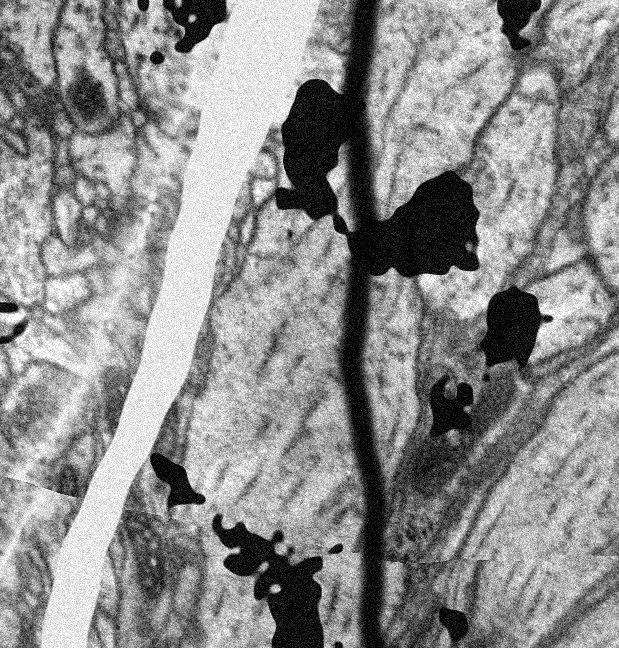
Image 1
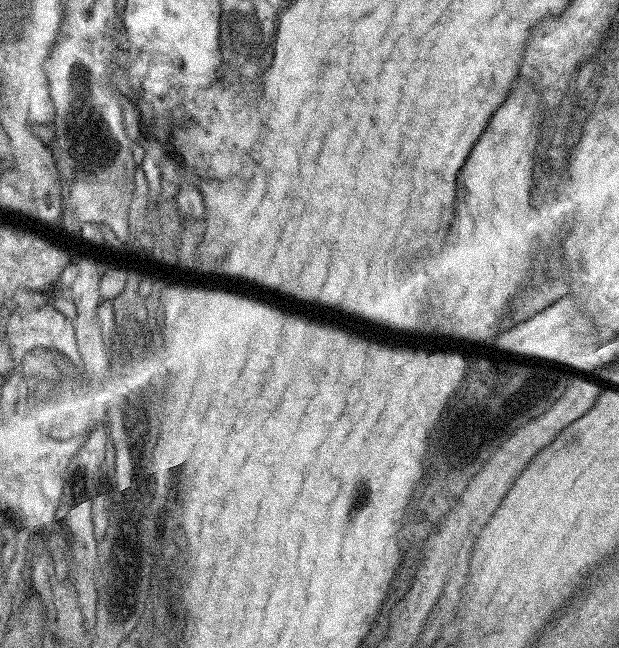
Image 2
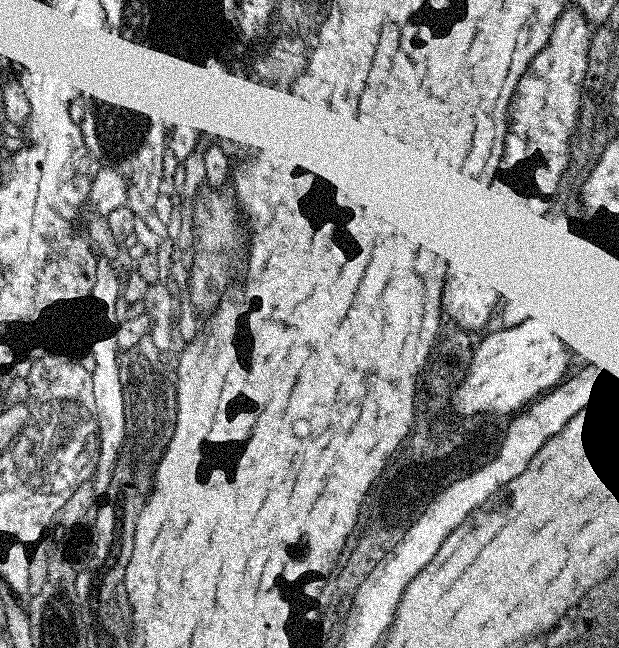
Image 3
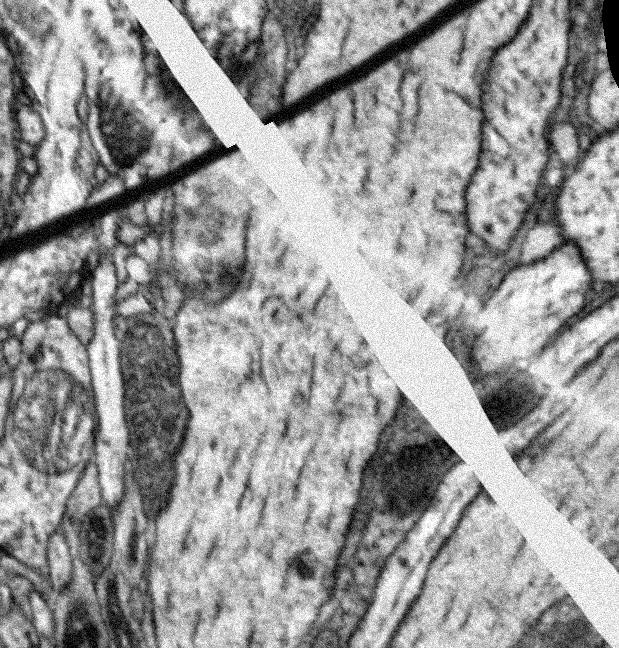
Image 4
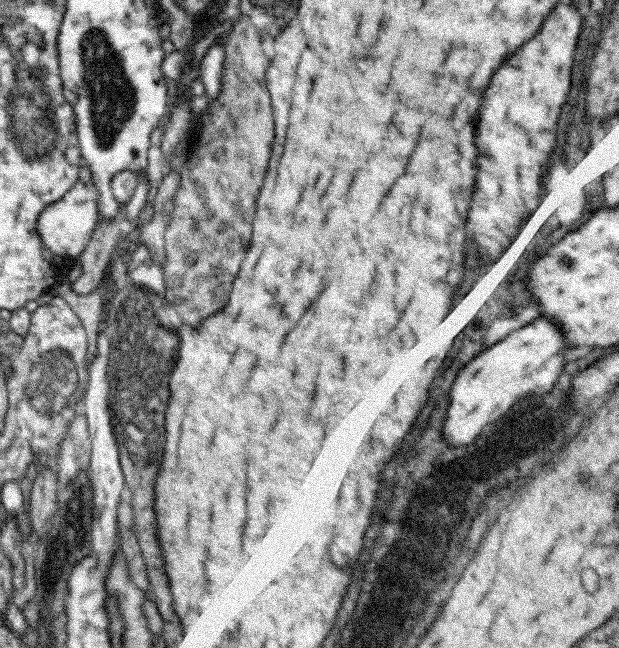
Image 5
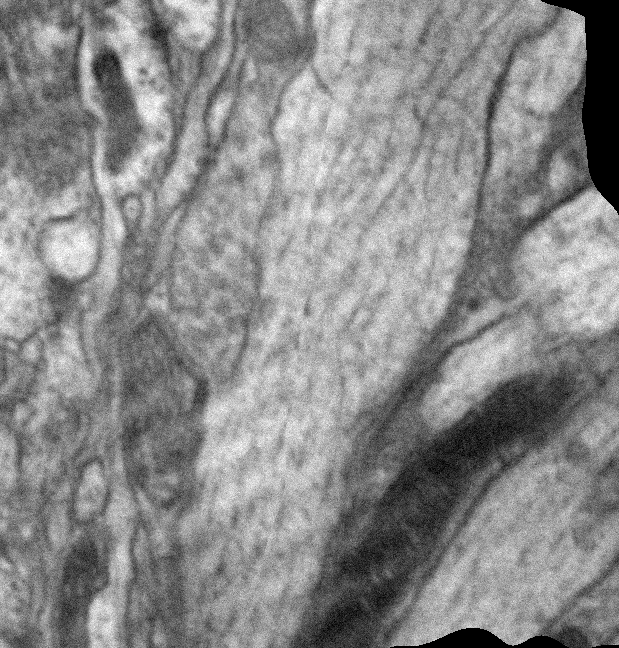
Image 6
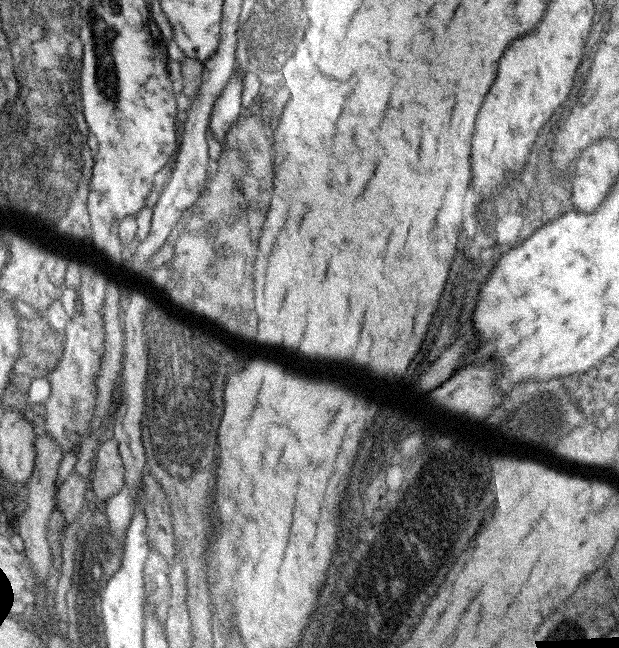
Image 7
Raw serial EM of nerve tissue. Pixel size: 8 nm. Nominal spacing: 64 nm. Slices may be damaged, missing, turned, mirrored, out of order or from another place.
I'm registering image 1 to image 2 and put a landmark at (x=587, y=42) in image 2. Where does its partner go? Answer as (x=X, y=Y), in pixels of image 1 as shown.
(x=616, y=11)

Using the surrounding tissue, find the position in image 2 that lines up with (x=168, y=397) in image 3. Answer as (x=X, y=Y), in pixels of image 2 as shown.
(x=157, y=347)

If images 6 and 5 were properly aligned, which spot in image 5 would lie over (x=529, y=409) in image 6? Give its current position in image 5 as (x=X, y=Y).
(x=539, y=428)

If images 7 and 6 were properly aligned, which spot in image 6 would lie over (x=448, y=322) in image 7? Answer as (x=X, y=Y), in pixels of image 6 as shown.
(x=471, y=286)

